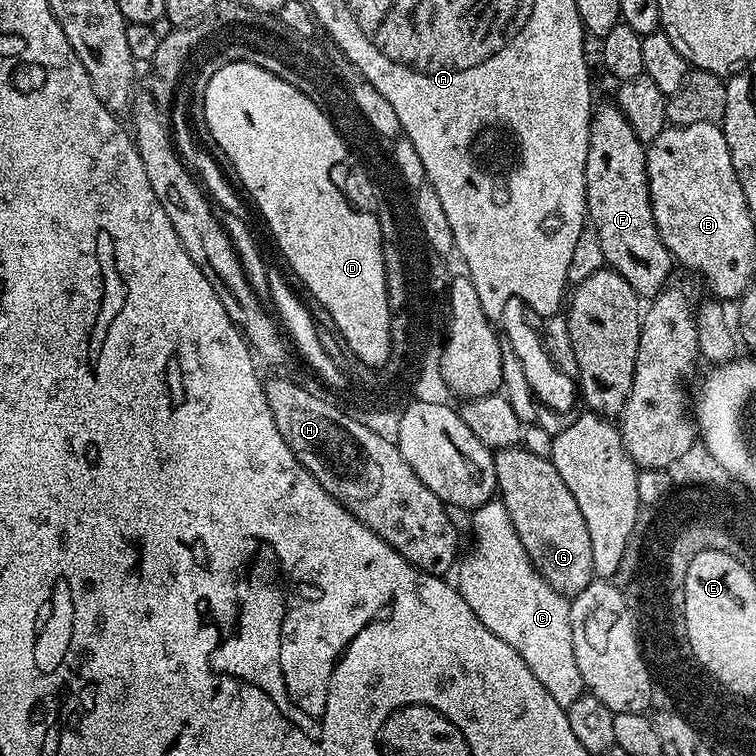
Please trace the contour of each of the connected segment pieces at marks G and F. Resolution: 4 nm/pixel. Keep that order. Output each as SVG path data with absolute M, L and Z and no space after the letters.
M523 446L499 449L495 458L494 470L499 499L503 500L510 514L510 522L514 522L514 530L518 530L518 538L522 538L522 546L526 546L526 554L538 570L538 574L554 591L563 596L571 598L586 590L586 586L594 579L594 554L590 550L590 530L586 530L586 518L582 518L578 502L574 502L570 486L562 482L562 474L558 474L548 456L539 456Z
M608 102L595 109L590 122L588 157L587 219L597 232L604 263L613 272L622 274L641 298L651 298L663 292L672 276L672 253L662 242L654 222L654 210L648 189L648 153L645 141L639 140L630 122L615 103Z

